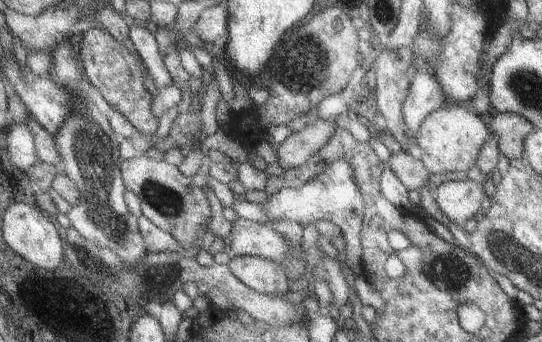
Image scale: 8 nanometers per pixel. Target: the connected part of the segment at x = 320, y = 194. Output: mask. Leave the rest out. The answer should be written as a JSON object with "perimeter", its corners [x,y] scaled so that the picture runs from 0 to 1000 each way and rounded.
{"perimeter":[[[614,471],[561,541],[548,550],[518,550],[511,564],[498,567],[494,588],[485,594],[485,611],[494,635],[493,655],[511,643],[531,643],[559,658],[579,655],[596,640],[613,646],[620,658],[622,678],[637,696],[640,781],[649,789],[657,813],[672,804],[662,696],[672,611],[670,576],[655,526],[653,497],[640,471]]]}

